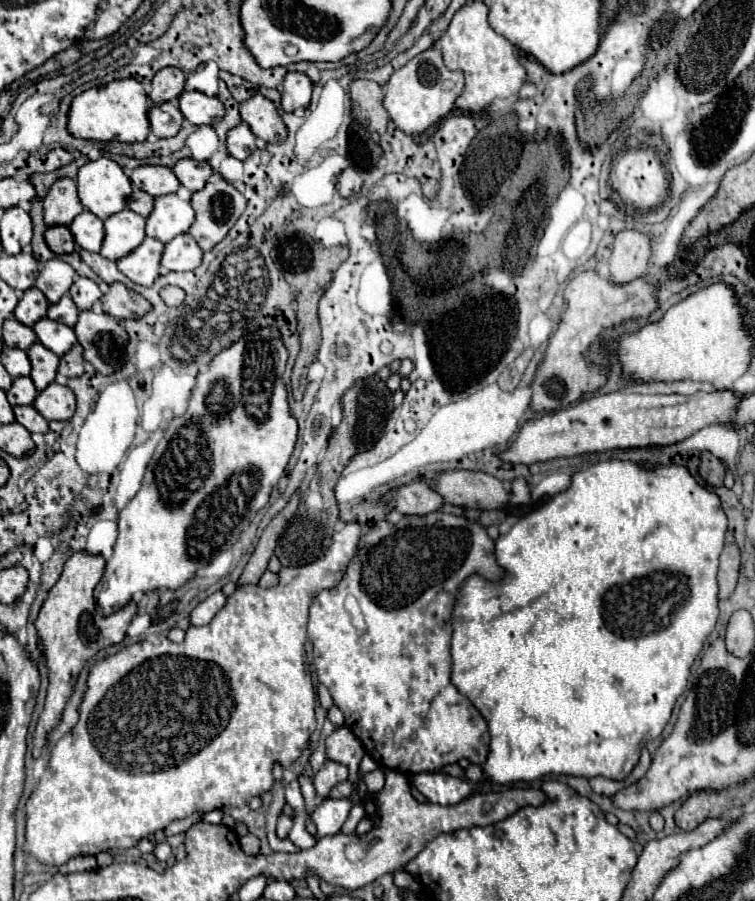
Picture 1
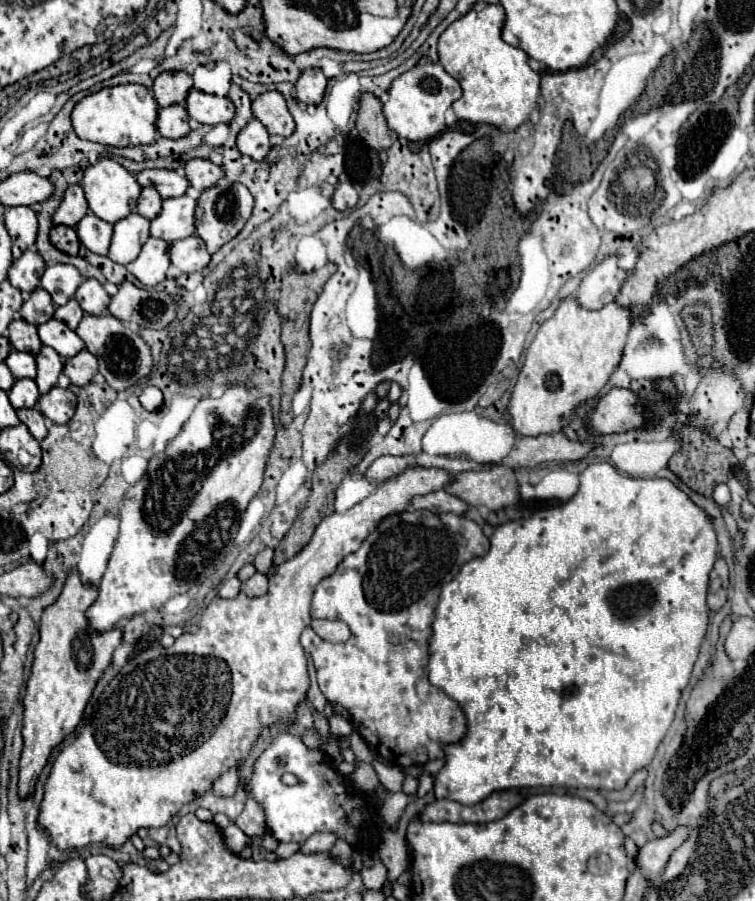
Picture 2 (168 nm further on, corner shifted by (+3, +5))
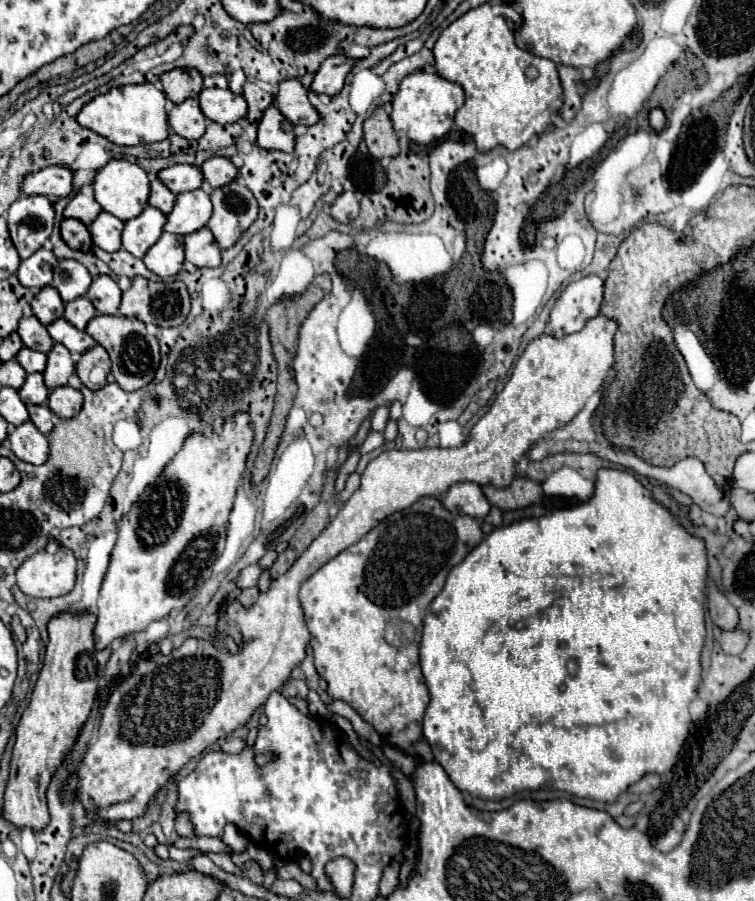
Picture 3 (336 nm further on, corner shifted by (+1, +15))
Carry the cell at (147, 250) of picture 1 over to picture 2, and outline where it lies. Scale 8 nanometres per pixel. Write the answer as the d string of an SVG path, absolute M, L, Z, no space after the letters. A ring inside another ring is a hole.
M149 238L143 244L141 254L137 256L137 260L127 264L127 268L145 286L157 286L159 282L165 280L169 264L171 264L169 244L159 240L159 238Z

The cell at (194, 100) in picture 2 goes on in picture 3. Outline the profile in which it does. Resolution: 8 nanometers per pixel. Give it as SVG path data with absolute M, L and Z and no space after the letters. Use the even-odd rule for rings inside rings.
M203 88L199 94L199 108L201 112L219 124L237 122L247 112L247 102L241 94L223 88Z

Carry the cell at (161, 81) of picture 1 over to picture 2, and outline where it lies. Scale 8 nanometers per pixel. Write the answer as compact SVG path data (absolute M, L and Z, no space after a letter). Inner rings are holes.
M163 72L155 78L153 94L159 106L165 108L183 102L191 88L193 88L193 80L187 72Z

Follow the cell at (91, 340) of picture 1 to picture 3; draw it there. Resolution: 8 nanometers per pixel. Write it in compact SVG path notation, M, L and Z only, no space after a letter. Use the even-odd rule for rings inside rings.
M97 314L93 320L87 324L87 334L101 344L111 358L111 374L115 382L123 390L137 390L145 384L149 384L155 376L155 370L159 366L159 342L155 336L151 336L141 320L119 316L119 314Z

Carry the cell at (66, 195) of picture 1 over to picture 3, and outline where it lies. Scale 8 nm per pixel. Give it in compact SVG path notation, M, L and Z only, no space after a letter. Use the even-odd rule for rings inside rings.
M87 184L87 186L81 186L79 192L71 198L71 202L67 204L63 216L65 218L77 218L85 226L89 226L99 212L101 212L101 206L95 202L93 188Z

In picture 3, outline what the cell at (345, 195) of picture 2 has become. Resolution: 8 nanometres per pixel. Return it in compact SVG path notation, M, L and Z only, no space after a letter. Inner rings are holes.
M345 190L337 196L337 200L331 204L329 214L339 222L349 222L357 218L359 214L359 196L355 190Z

